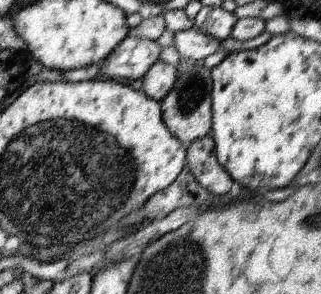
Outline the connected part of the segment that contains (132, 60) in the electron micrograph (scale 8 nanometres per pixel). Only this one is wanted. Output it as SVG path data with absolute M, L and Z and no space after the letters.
M128 37L106 61L100 63L99 76L137 85L138 80L159 61L162 48L155 41Z

